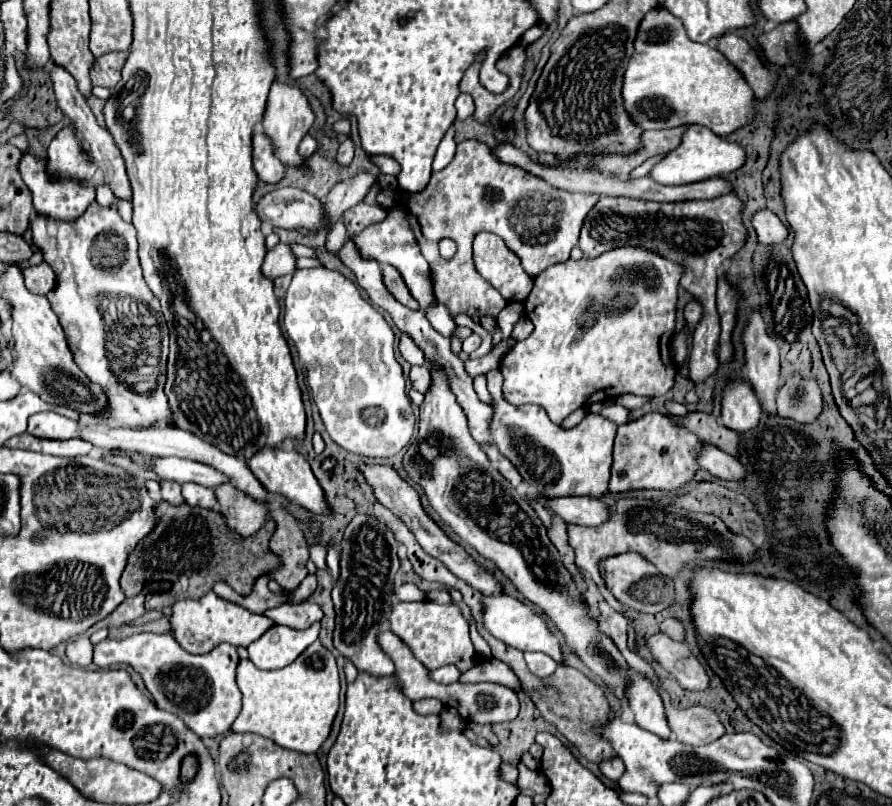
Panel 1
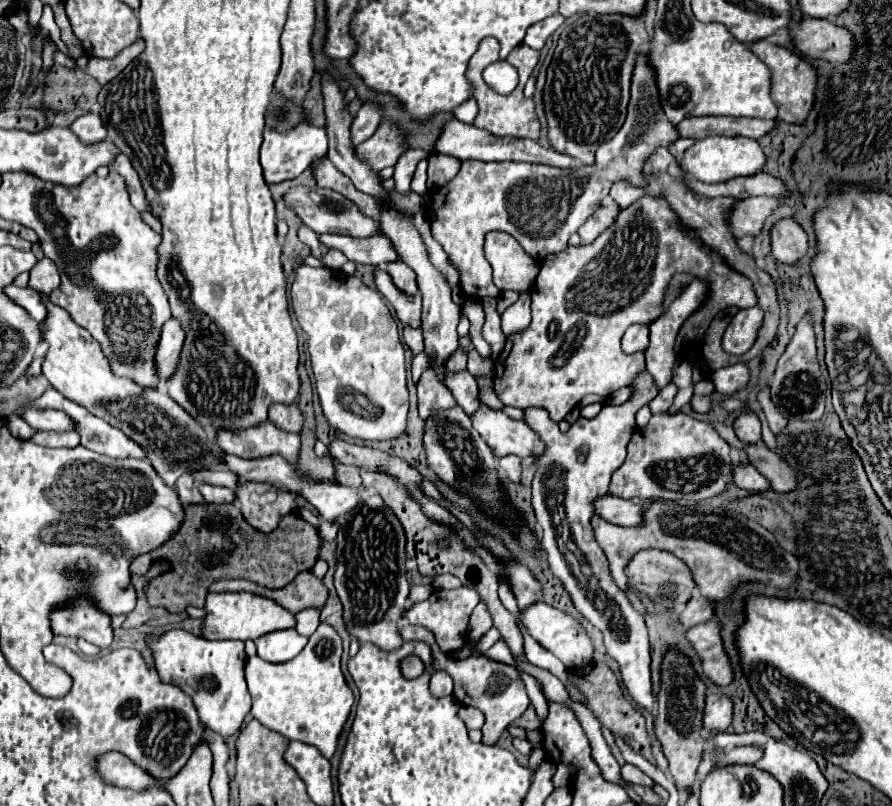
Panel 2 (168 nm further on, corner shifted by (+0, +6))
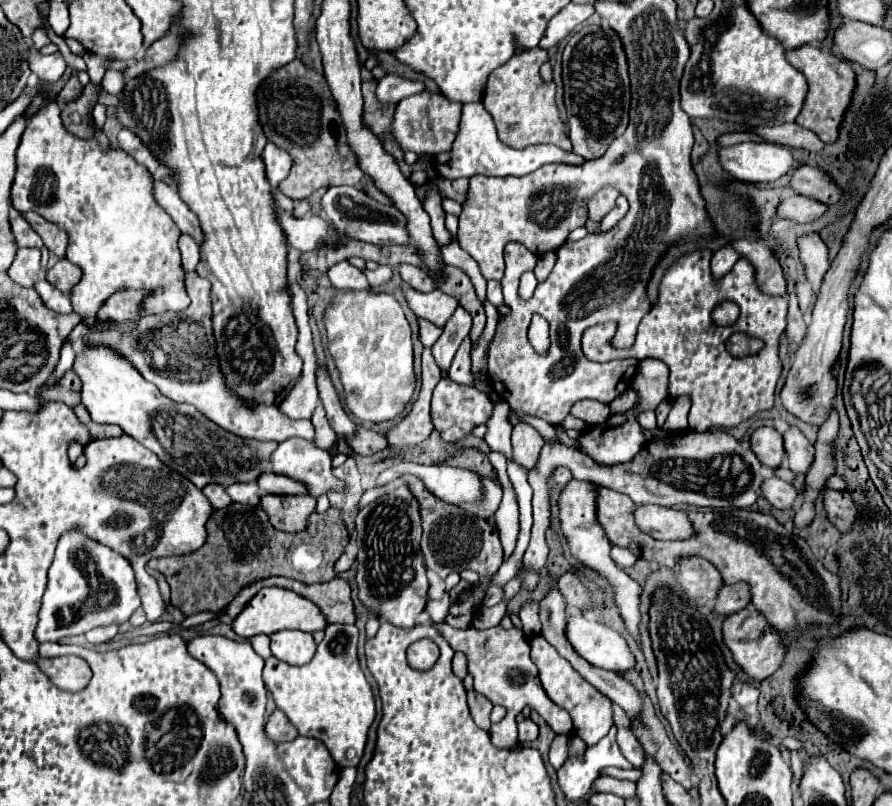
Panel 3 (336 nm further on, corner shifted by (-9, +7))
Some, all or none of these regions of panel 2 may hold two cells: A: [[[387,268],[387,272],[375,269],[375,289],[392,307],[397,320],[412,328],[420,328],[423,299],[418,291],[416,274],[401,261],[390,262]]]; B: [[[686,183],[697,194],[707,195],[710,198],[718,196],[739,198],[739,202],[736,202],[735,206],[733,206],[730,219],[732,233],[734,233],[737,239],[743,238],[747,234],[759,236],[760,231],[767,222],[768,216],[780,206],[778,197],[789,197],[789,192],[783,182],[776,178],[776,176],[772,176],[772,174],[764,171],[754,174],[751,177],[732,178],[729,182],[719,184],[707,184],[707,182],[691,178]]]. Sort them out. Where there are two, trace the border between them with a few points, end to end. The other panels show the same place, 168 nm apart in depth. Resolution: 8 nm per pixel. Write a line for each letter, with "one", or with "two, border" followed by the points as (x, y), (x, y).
A: two, border (387, 271), (391, 281), (398, 288), (410, 294), (419, 293)
B: two, border (777, 197), (756, 195), (739, 199)

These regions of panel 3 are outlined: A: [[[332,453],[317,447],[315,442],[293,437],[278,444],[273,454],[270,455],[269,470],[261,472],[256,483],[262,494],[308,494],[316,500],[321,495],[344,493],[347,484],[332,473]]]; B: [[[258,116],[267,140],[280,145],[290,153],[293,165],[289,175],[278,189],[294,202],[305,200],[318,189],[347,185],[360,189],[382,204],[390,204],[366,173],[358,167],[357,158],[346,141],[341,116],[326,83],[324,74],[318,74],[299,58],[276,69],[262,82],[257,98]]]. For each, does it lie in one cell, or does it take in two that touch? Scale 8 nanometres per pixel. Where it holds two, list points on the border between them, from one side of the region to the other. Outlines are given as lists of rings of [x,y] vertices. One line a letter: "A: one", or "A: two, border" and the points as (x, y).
A: two, border (268, 470), (276, 474), (284, 474), (300, 482), (306, 493)
B: one

